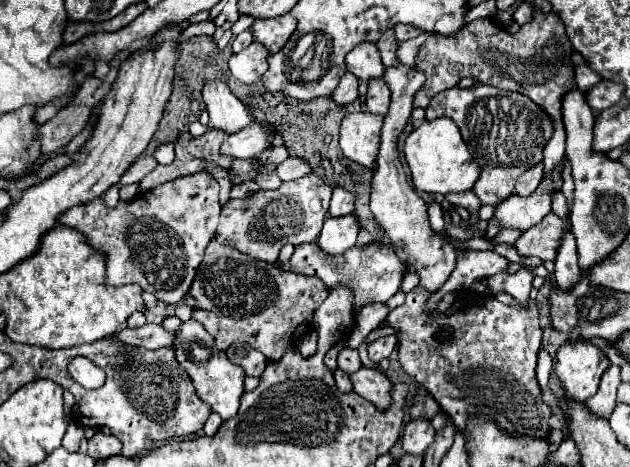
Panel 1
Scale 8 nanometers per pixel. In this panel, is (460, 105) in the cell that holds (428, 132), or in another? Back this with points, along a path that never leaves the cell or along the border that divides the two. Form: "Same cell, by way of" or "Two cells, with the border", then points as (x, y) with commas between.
Two cells, with the border (426, 120), (434, 121), (438, 118), (446, 117), (453, 120), (456, 126), (458, 126), (466, 146), (481, 168), (481, 177), (476, 180), (472, 191)

